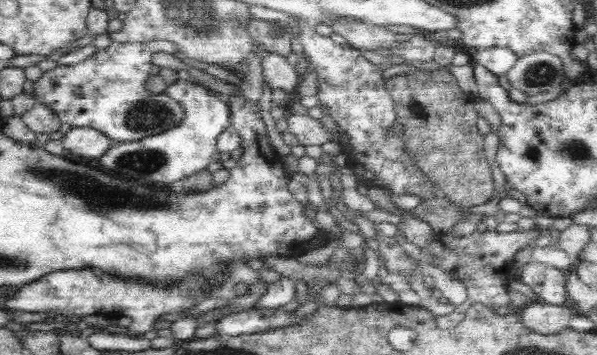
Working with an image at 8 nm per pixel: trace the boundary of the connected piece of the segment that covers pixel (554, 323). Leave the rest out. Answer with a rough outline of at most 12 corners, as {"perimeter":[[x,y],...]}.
{"perimeter":[[532,301],[519,310],[526,329],[550,335],[569,327],[567,305]]}

